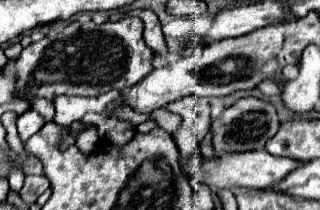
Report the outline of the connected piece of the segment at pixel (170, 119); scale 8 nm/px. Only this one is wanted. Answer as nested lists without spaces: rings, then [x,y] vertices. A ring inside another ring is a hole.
[[[164,108],[153,111],[153,113],[150,114],[150,117],[154,119],[162,129],[169,133],[175,132],[182,121],[179,115],[169,113],[169,111]]]

